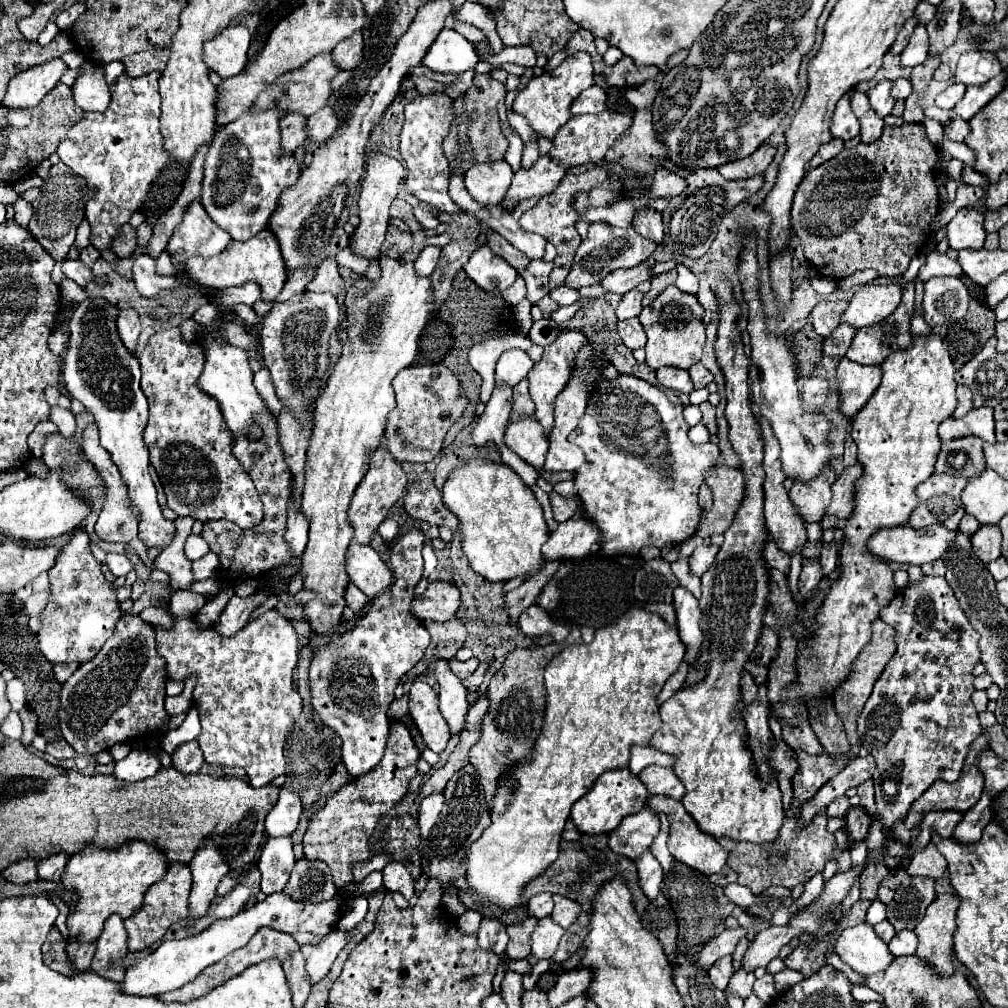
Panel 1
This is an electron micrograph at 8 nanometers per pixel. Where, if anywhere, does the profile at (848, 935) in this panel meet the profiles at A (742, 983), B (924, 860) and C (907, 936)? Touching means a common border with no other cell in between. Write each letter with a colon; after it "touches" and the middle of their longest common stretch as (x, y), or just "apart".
A: apart
B: apart
C: touches (889, 950)

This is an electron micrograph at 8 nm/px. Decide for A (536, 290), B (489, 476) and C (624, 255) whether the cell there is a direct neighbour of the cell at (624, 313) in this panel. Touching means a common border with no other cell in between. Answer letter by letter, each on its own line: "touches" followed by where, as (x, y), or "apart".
A: apart
B: apart
C: apart

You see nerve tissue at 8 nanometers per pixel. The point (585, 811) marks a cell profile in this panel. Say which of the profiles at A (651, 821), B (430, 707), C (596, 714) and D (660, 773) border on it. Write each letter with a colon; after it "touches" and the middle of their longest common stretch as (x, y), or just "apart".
A: touches (628, 816)
B: apart
C: touches (593, 785)
D: touches (643, 785)

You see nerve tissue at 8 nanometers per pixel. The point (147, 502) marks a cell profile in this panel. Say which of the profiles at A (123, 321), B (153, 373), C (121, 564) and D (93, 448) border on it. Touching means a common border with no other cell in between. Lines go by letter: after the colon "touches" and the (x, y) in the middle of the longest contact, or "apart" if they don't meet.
A: touches (119, 335)
B: touches (148, 412)
C: apart
D: touches (124, 482)

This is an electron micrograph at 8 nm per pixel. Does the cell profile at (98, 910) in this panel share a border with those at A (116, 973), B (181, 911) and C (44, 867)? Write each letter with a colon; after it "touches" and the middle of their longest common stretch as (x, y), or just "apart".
A: touches (105, 922)
B: touches (146, 891)
C: touches (65, 868)

